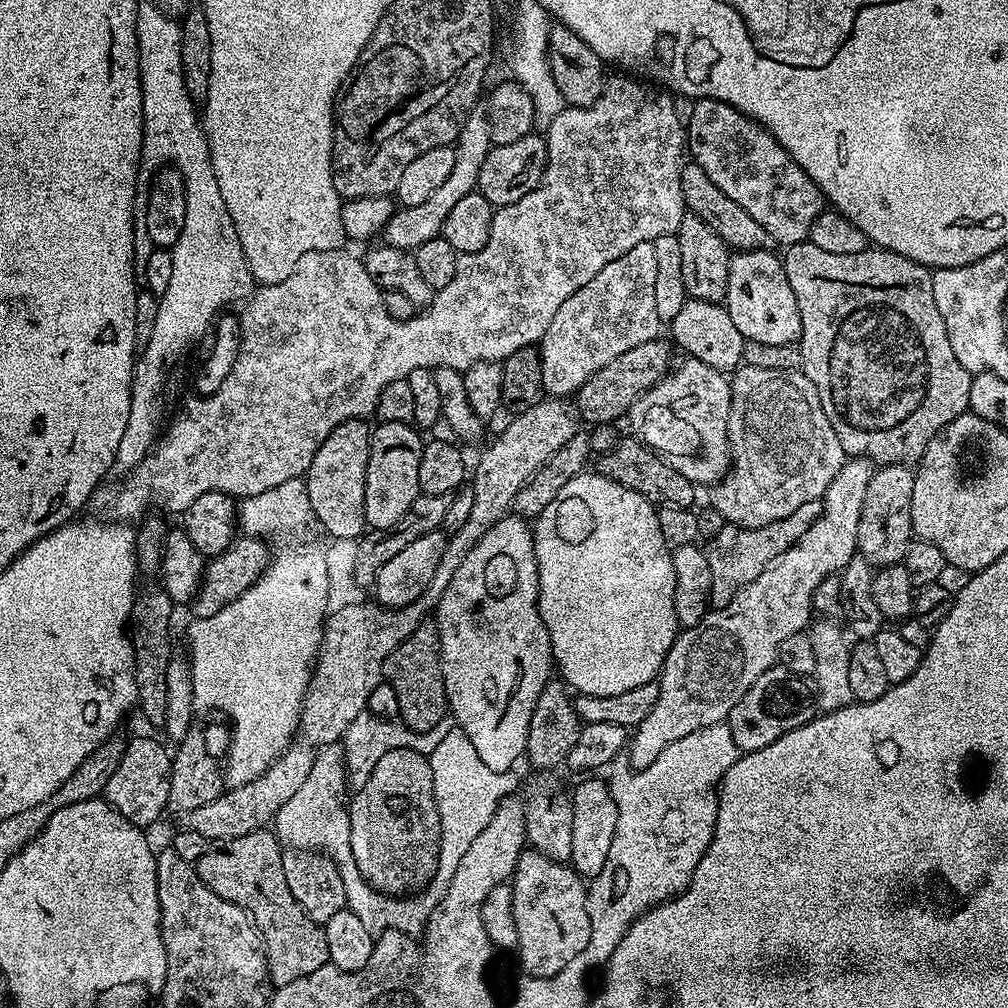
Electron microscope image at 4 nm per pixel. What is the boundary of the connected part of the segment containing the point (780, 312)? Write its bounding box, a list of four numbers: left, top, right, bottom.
[726,248,802,346]

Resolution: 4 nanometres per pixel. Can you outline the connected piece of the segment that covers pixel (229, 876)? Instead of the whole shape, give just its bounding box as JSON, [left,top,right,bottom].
[195,830,330,988]

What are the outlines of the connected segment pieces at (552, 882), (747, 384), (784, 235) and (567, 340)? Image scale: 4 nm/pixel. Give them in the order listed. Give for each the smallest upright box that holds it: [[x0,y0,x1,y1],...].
[[512,850,590,976],[711,364,846,528],[686,100,826,245],[538,242,662,397]]

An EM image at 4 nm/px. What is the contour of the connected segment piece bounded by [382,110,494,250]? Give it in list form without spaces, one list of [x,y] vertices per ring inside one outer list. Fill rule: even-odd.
[[[473,110],[470,113],[462,126],[462,130],[456,135],[454,147],[456,149],[454,166],[444,185],[419,206],[397,207],[393,211],[392,217],[388,220],[388,224],[384,227],[382,233],[382,240],[385,245],[414,250],[418,246],[422,246],[422,242],[430,242],[430,238],[443,233],[446,214],[450,214],[450,209],[460,199],[466,198],[466,194],[477,191],[476,183],[478,182],[478,174],[482,170],[482,162],[486,162],[486,154],[494,147],[490,138],[487,111]]]

